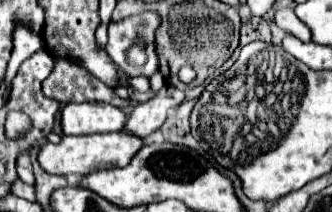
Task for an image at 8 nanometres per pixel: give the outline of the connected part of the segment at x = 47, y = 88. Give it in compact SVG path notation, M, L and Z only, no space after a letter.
M56 60L52 74L42 82L42 94L60 104L102 100L106 104L130 110L130 100L118 98L112 88L68 60Z

